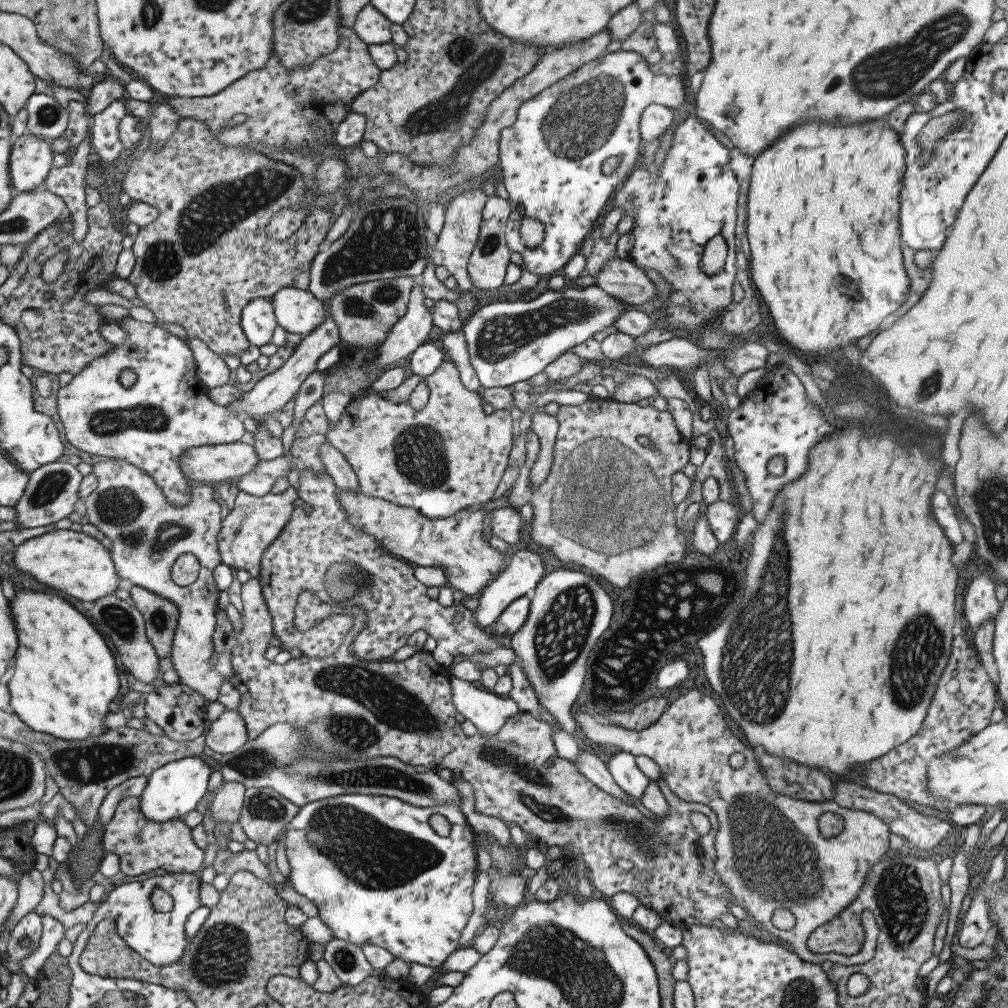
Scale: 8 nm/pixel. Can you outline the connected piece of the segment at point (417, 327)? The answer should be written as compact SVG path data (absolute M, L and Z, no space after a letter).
M418 282L411 290L407 312L392 326L385 341L378 351L377 360L369 367L368 374L378 374L382 368L396 364L408 358L412 352L430 341L436 332L433 314L425 305L427 297Z

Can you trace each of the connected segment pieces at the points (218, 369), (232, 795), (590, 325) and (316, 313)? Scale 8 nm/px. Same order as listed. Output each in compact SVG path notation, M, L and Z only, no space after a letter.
M193 338L189 340L189 347L197 365L197 376L204 388L215 388L227 384L230 370L226 362L210 350L202 340Z
M226 782L224 788L212 798L212 816L216 825L221 822L236 823L240 817L245 799L245 787L239 782Z
M596 284L583 287L582 290L568 288L549 290L532 301L496 301L494 304L478 307L464 322L461 332L466 338L470 363L482 389L496 386L510 387L540 374L552 362L561 358L564 352L572 351L574 346L583 344L596 333L613 326L621 315L630 310L628 307L628 302L608 295L608 292Z
M281 288L270 301L277 325L287 334L306 336L318 328L326 316L324 303L309 289Z

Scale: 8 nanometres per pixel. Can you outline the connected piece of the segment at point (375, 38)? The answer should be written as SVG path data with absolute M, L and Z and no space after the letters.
M368 4L358 12L352 29L367 45L384 44L392 40L392 23L376 7Z

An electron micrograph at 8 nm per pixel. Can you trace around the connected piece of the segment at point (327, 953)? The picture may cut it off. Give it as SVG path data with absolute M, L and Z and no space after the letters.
M334 937L328 941L322 958L346 985L358 986L372 974L373 966L366 959L362 948L345 940Z

